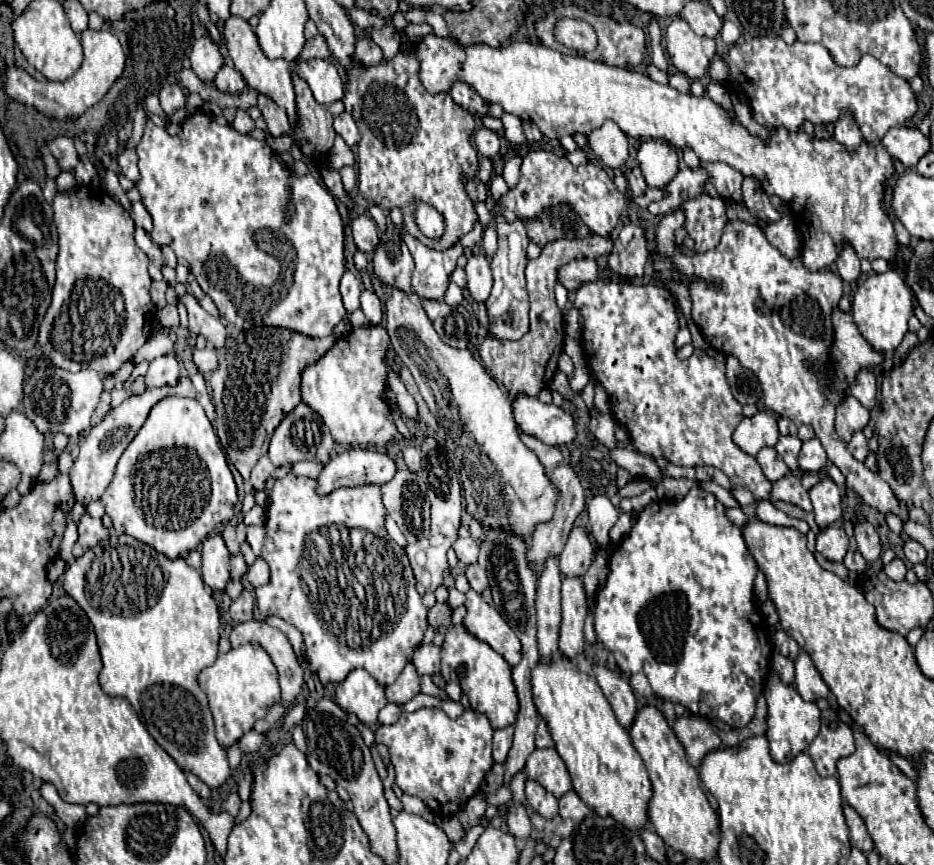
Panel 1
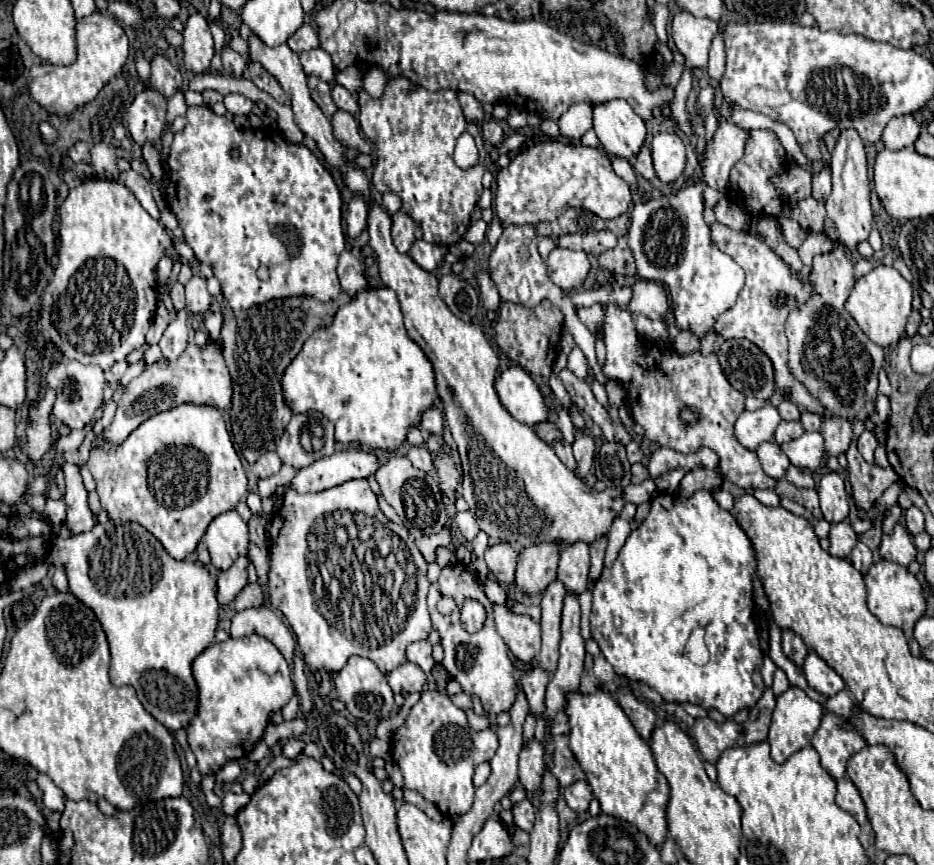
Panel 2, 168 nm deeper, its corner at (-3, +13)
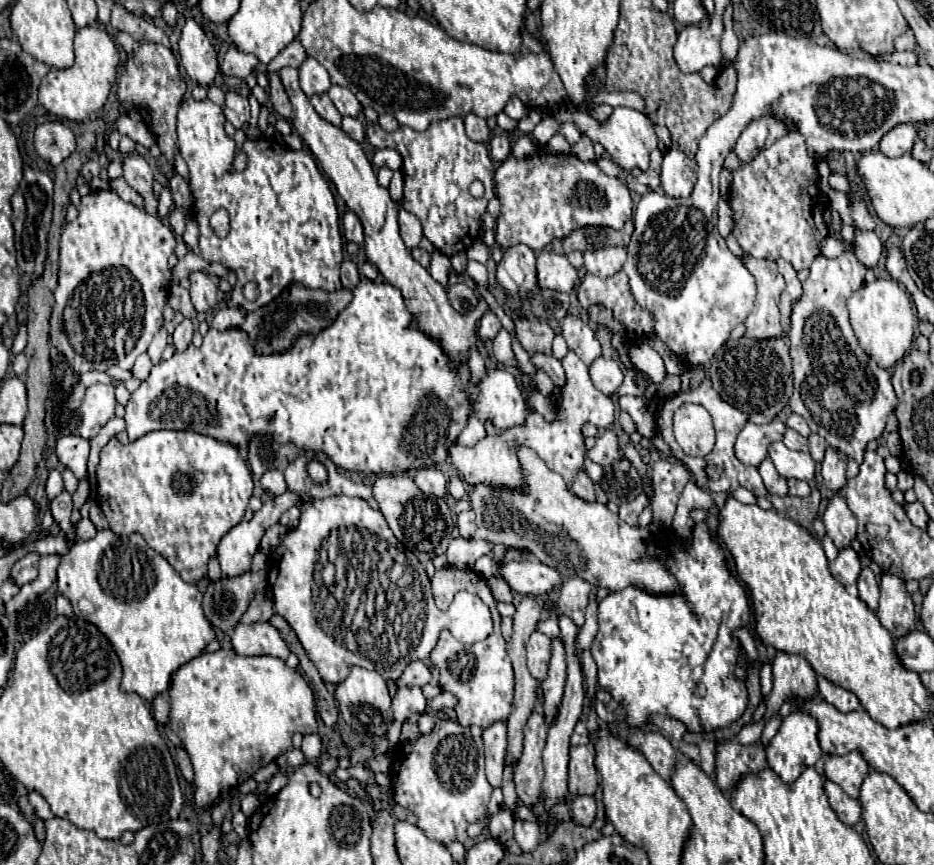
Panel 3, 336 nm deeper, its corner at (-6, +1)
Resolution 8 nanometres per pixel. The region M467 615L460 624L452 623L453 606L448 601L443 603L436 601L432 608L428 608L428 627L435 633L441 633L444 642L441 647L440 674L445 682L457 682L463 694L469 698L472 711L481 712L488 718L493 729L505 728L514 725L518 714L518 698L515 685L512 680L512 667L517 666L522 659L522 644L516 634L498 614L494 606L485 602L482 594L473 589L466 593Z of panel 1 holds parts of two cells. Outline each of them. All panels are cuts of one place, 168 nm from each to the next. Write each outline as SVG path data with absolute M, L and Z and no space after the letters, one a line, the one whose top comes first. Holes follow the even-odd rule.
M473 589L466 593L467 615L462 620L470 634L487 642L495 652L501 654L511 667L522 659L522 644L516 634L498 614L494 606L485 602L482 594Z
M436 601L432 608L428 608L428 627L444 637L441 647L441 676L445 678L445 682L457 682L461 686L463 694L469 698L471 710L484 714L493 729L514 725L518 714L518 698L512 680L512 667L487 642L470 634L463 623L453 624L453 612L454 608L448 601Z

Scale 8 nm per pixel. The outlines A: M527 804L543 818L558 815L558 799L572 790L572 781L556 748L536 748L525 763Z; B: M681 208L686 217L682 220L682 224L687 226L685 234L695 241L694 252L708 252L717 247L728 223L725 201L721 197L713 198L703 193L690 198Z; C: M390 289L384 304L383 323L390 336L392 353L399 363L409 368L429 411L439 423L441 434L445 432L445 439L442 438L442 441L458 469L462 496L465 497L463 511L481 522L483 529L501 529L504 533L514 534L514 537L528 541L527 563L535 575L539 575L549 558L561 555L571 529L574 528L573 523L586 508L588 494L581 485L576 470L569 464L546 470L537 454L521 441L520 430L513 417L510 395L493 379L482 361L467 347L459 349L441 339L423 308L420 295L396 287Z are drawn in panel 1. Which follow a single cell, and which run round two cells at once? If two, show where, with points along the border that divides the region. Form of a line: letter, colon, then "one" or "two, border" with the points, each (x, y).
A: two, border (527, 779), (530, 778), (538, 781), (558, 798)
B: one
C: two, border (549, 470), (547, 475), (556, 485), (559, 497), (552, 517), (533, 530), (529, 541)

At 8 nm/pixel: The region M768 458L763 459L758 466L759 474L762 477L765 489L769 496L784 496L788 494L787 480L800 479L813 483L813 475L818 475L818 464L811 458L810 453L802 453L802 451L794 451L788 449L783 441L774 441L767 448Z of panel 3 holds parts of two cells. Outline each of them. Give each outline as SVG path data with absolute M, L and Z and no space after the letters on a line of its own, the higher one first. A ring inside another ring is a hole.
M774 441L767 448L768 459L784 479L800 479L813 483L813 475L818 475L818 464L810 453L788 449L783 441Z
M763 459L758 466L758 471L769 496L784 496L788 494L787 480L777 472L770 459Z

